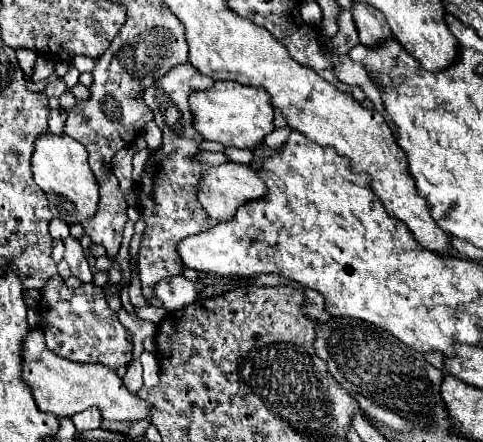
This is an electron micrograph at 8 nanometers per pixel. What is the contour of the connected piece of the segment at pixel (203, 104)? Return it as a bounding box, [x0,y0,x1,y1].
[189,80,275,150]

